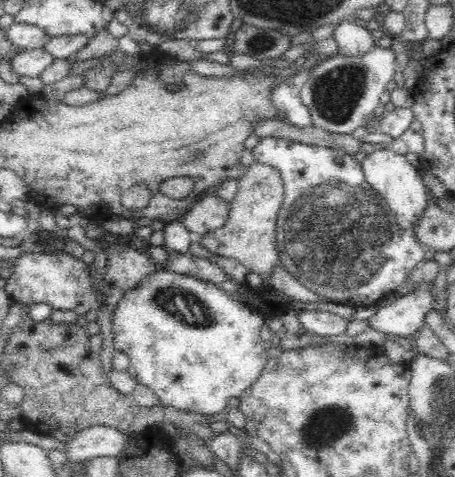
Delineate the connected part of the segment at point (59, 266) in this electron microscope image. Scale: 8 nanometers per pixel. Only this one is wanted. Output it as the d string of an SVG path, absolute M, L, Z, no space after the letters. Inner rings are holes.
M60 251L57 253L21 253L18 258L14 260L3 260L11 261L13 264L12 275L6 281L6 286L3 288L8 298L12 302L20 303L31 307L32 305L45 303L50 305L52 309L59 310L70 310L76 315L86 315L89 310L97 310L99 303L104 304L105 299L101 292L97 296L93 294L93 290L90 287L92 282L90 276L90 269L86 268L86 264L82 259L76 259L72 257L72 254L66 253L66 251Z

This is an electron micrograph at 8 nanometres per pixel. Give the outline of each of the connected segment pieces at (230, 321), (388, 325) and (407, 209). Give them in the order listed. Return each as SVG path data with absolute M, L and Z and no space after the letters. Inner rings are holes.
M162 269L153 272L113 308L114 347L128 355L132 374L158 397L158 406L200 415L220 414L229 407L229 398L244 394L269 358L261 340L262 314L232 299L216 284L191 275Z
M432 283L427 284L426 290L420 290L420 292L410 292L406 295L398 297L398 300L389 306L380 308L377 312L367 320L368 326L374 331L383 333L384 335L395 334L398 337L414 338L414 334L425 326L425 317L429 311L432 311L432 307L435 305L433 300L433 294L429 294L428 288L434 286Z
M380 145L372 153L366 154L360 165L362 165L364 179L370 188L386 201L388 211L394 216L395 222L400 228L412 231L412 222L420 218L422 210L428 205L423 177L416 171L417 168L408 163L404 155L396 153L387 145Z

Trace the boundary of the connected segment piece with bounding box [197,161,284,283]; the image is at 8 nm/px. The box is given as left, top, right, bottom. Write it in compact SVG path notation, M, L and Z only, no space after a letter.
M254 161L244 174L237 177L238 192L229 204L229 217L220 228L197 238L212 254L234 258L246 270L259 275L264 283L272 278L281 265L276 246L277 214L284 198L284 185L278 170Z

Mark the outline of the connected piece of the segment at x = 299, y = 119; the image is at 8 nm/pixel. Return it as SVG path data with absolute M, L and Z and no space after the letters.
M310 71L300 72L286 81L279 81L272 92L270 92L270 101L276 107L278 115L298 128L311 126L310 111L300 101L300 90L306 80L310 77Z

